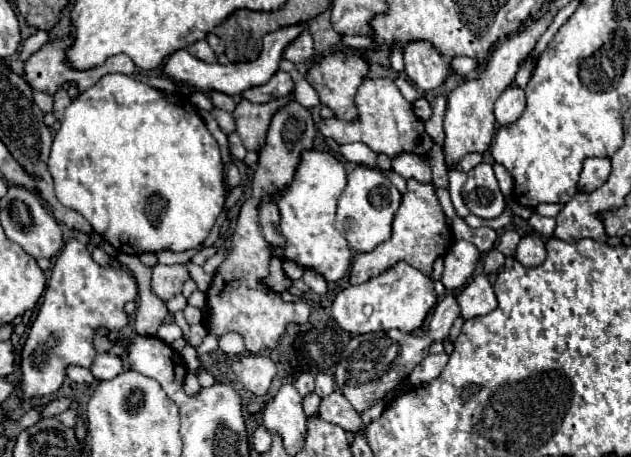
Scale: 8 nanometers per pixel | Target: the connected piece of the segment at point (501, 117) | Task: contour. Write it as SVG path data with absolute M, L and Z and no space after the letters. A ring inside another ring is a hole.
M507 87L495 101L495 119L501 127L515 123L525 111L525 93L517 87Z

